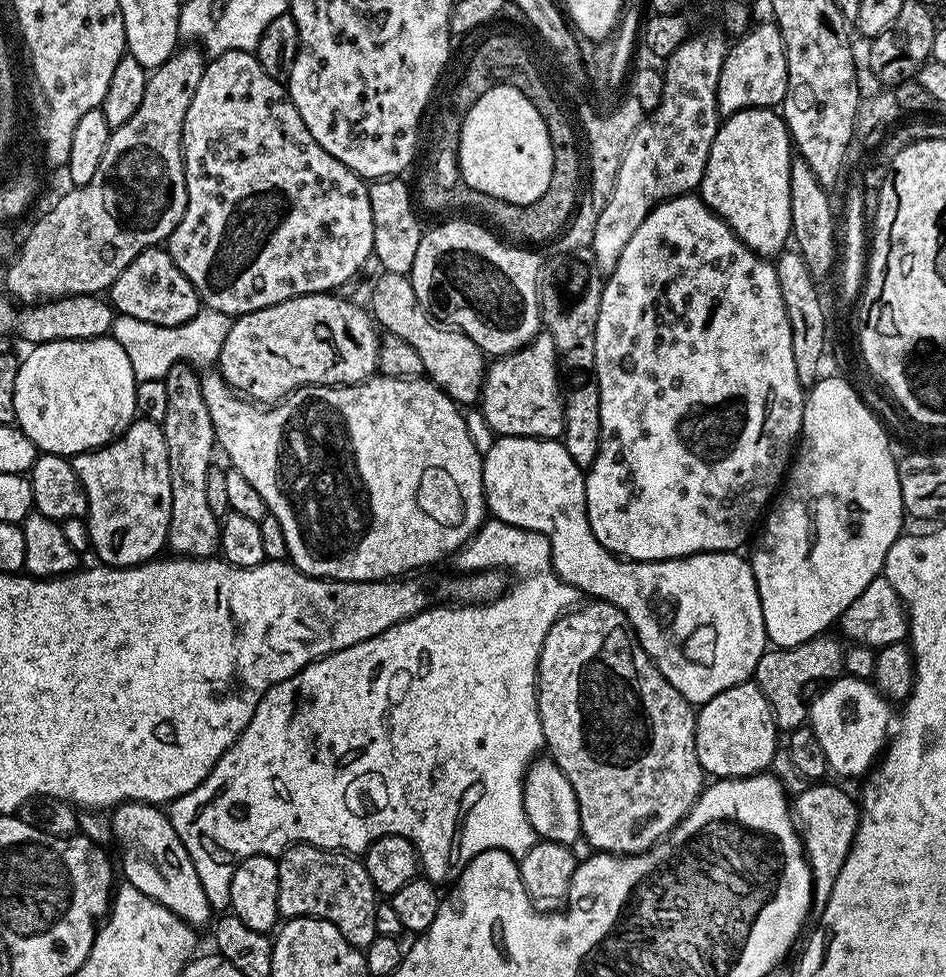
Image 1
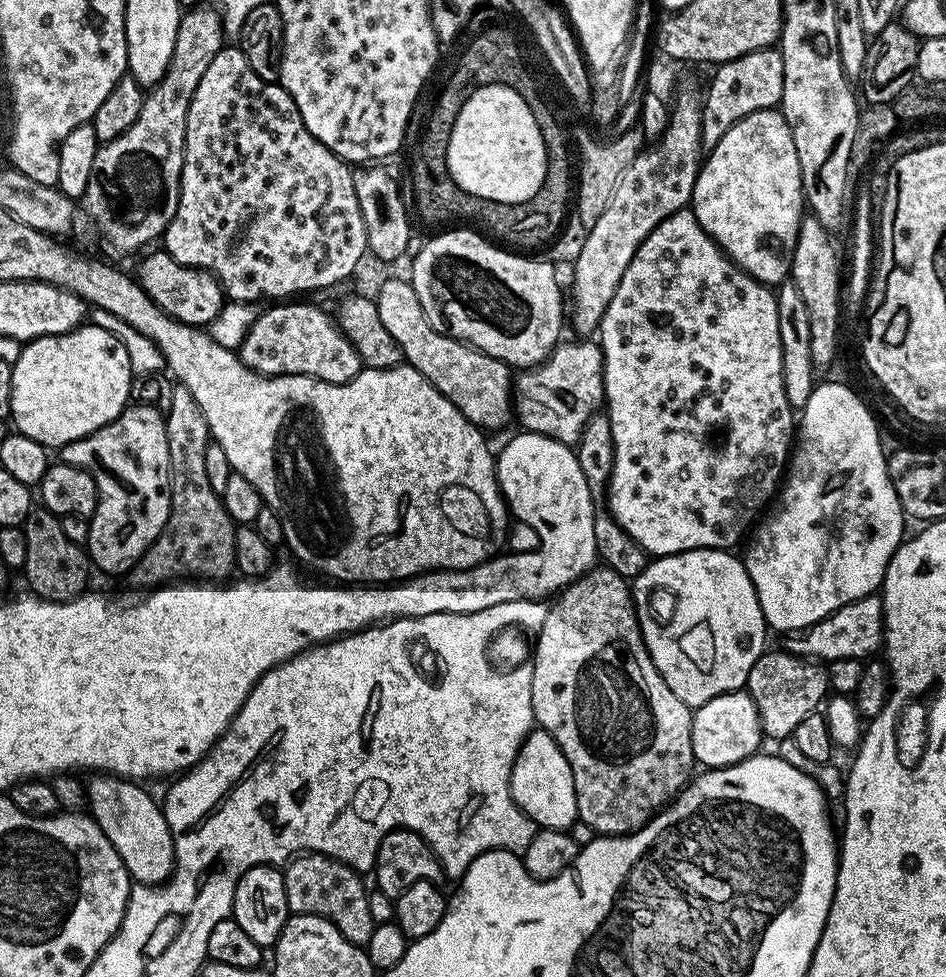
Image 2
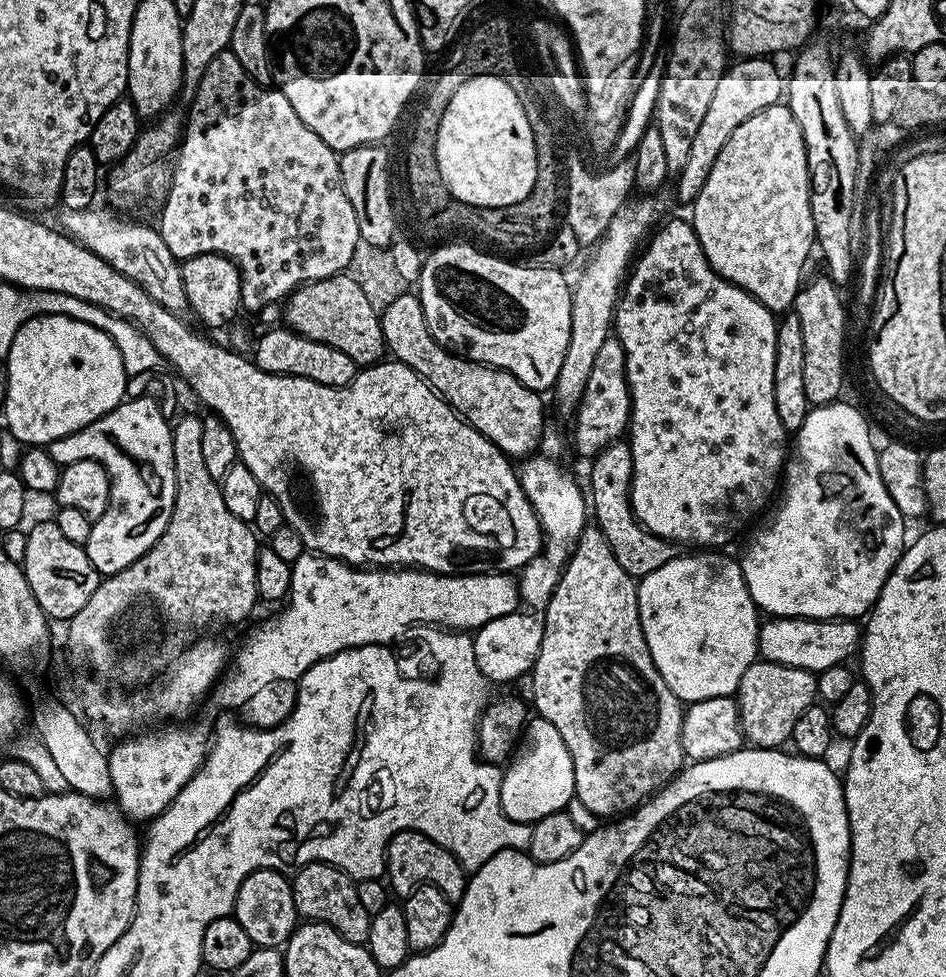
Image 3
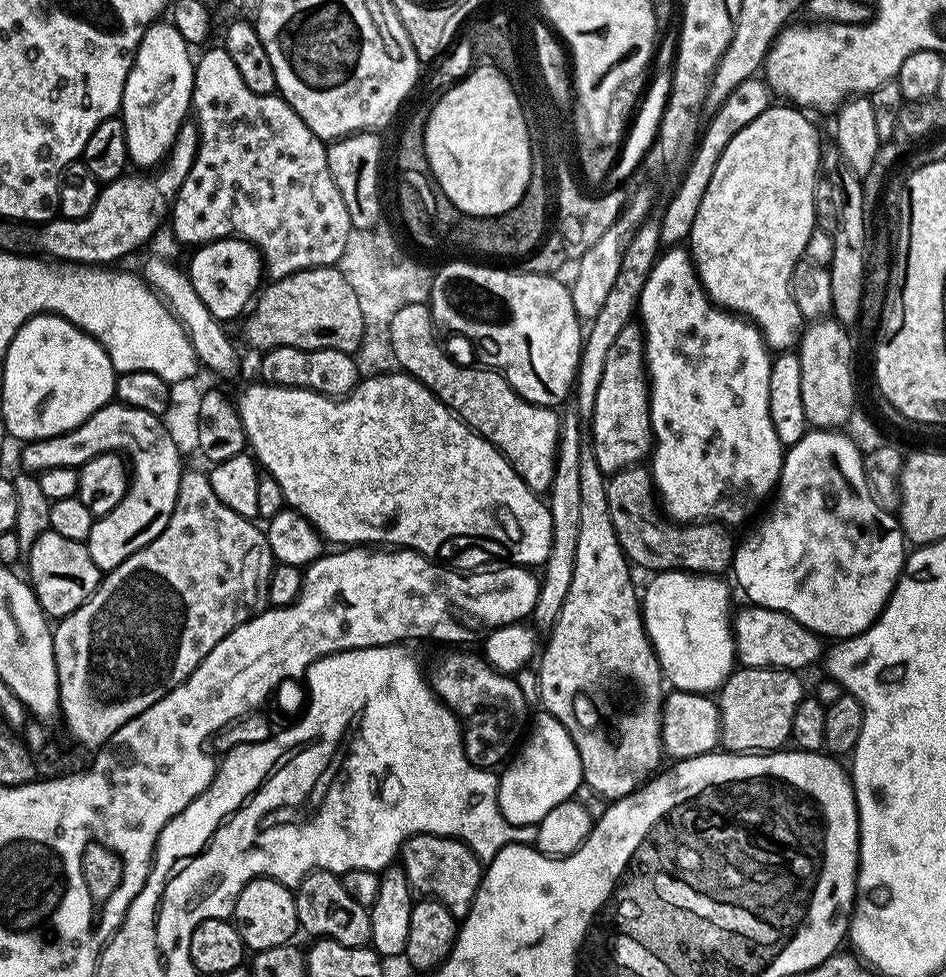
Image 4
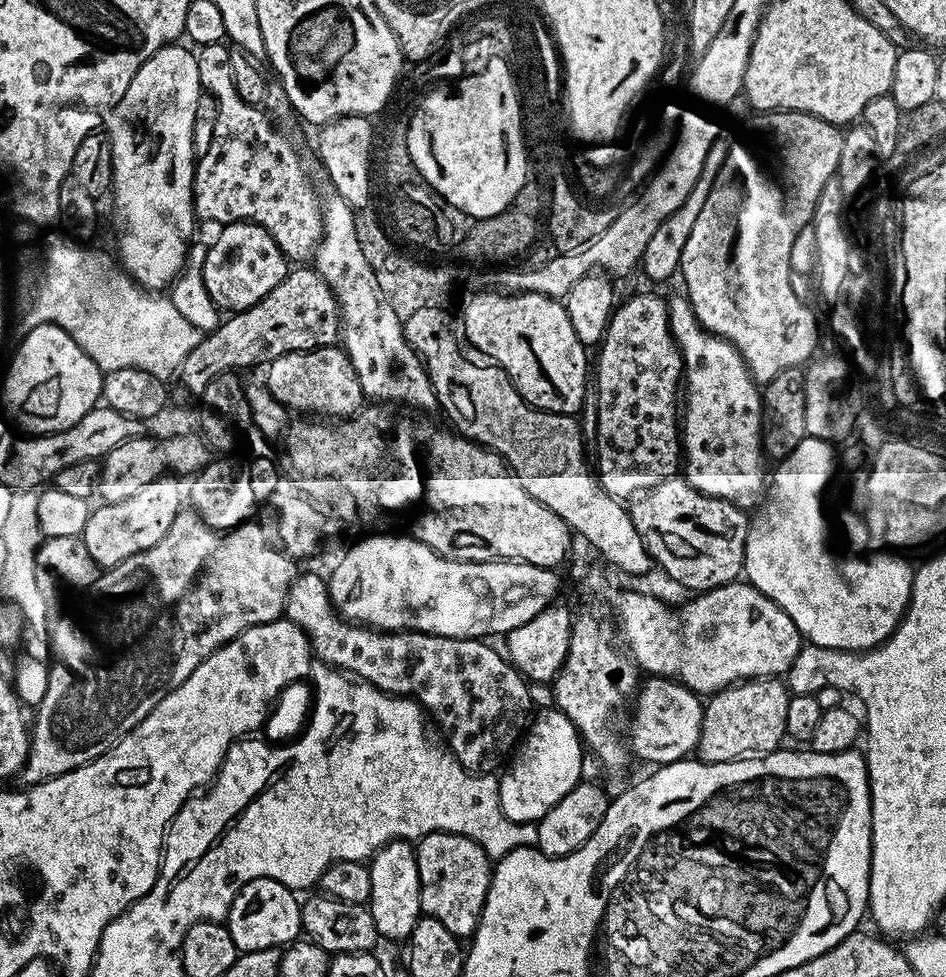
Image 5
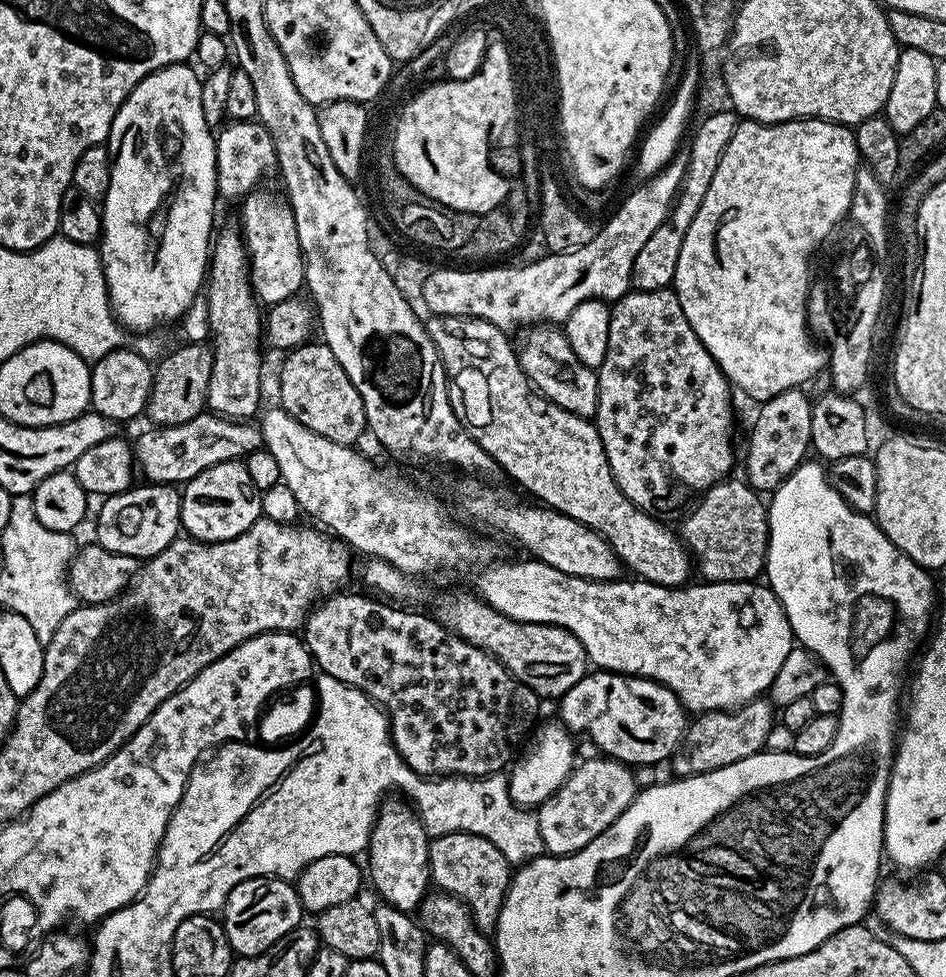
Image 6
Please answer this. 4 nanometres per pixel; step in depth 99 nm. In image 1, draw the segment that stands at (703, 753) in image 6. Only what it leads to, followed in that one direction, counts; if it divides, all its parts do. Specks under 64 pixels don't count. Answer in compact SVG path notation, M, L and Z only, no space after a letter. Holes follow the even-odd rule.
M821 634L793 648L773 647L765 651L756 667L754 683L762 690L766 702L770 702L777 729L805 727L810 705L817 699L822 686L840 679L844 670L844 650L845 645L839 644L832 634Z

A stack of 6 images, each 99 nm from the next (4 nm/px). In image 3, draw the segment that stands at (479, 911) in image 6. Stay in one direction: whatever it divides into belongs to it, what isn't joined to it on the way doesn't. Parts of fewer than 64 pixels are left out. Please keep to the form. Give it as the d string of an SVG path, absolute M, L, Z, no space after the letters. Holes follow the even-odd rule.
M411 828L402 830L390 838L388 848L384 851L384 870L386 884L397 897L409 896L415 888L422 884L432 884L441 894L453 902L459 902L468 885L468 876L464 867L438 842L434 842L426 834L414 832Z

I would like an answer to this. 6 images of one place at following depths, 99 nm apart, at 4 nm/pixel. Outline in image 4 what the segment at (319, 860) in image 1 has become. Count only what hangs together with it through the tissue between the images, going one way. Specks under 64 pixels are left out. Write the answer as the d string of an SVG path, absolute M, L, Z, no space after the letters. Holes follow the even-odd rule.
M316 870L307 872L295 885L296 922L301 929L304 928L312 938L333 940L342 946L363 948L372 939L372 913L364 908L350 894L346 894L343 879L335 872Z

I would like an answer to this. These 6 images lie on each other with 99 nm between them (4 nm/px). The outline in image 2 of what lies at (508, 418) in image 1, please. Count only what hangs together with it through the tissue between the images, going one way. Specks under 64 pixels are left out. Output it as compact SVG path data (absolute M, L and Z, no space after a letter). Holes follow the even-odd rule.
M580 338L577 344L561 342L542 364L521 371L514 380L514 416L525 432L537 432L546 438L575 446L590 418L604 404L604 355L592 338Z

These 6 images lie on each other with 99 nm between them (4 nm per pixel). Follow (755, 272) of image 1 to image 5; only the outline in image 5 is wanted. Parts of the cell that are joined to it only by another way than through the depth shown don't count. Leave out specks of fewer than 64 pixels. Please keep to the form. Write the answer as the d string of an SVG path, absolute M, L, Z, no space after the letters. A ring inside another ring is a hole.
M679 295L668 300L668 321L684 360L682 472L691 488L748 510L766 492L762 392L738 349L707 332L696 320L687 295Z

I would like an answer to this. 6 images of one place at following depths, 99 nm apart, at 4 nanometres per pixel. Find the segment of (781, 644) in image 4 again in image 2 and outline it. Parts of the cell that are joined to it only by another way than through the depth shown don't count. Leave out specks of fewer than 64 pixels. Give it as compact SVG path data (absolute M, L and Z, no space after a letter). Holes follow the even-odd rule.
M873 594L842 606L826 618L814 622L809 628L801 628L787 637L787 651L793 656L827 662L838 658L858 658L867 661L881 651L884 642L884 602Z

